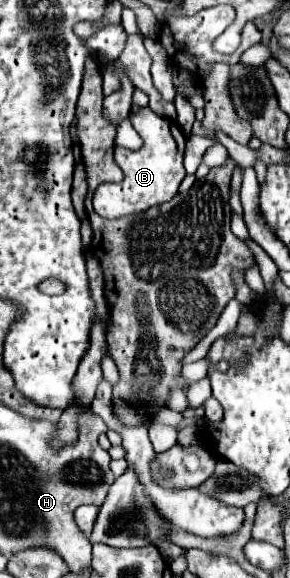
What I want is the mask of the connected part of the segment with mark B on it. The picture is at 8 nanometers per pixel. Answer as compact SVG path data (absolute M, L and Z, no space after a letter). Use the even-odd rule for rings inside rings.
M140 107L136 113L130 113L130 121L142 137L144 145L136 151L124 147L114 149L114 159L124 171L124 181L100 185L94 193L94 211L106 219L136 215L154 205L170 201L186 175L183 165L186 137L175 121L156 115L150 107ZM152 151L156 151L156 155Z

